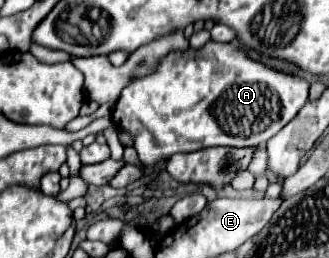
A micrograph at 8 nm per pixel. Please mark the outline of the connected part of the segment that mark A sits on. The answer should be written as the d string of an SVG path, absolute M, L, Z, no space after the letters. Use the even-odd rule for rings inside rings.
M207 41L199 51L193 51L191 47L187 51L171 51L171 55L165 55L159 61L159 67L155 67L151 75L127 85L113 111L113 121L116 126L131 129L141 163L153 165L175 153L191 153L205 147L263 145L297 115L307 101L307 93L309 83L303 77L263 65L261 61L251 59L243 47L233 43Z

